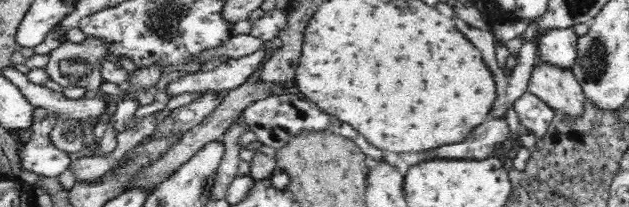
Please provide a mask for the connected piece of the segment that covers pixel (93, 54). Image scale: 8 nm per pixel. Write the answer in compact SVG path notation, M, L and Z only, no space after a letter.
M87 35L83 42L65 41L48 54L47 76L59 86L80 86L97 90L103 84L101 66L109 56L105 39Z

